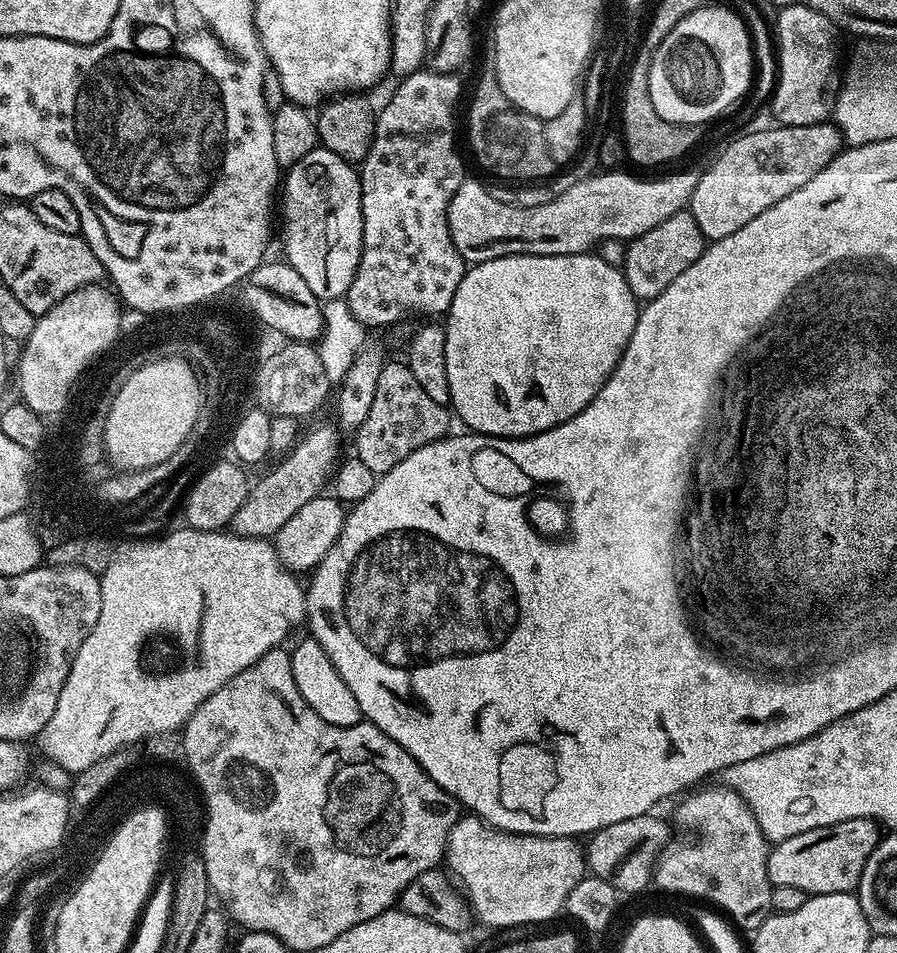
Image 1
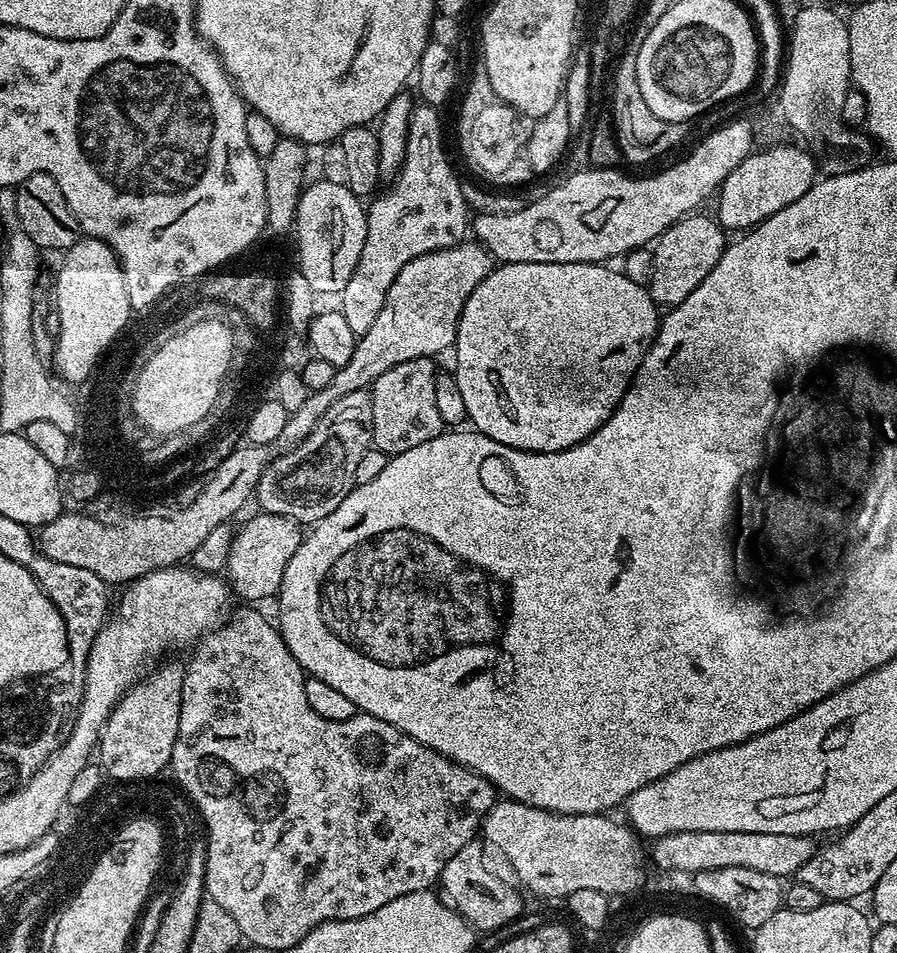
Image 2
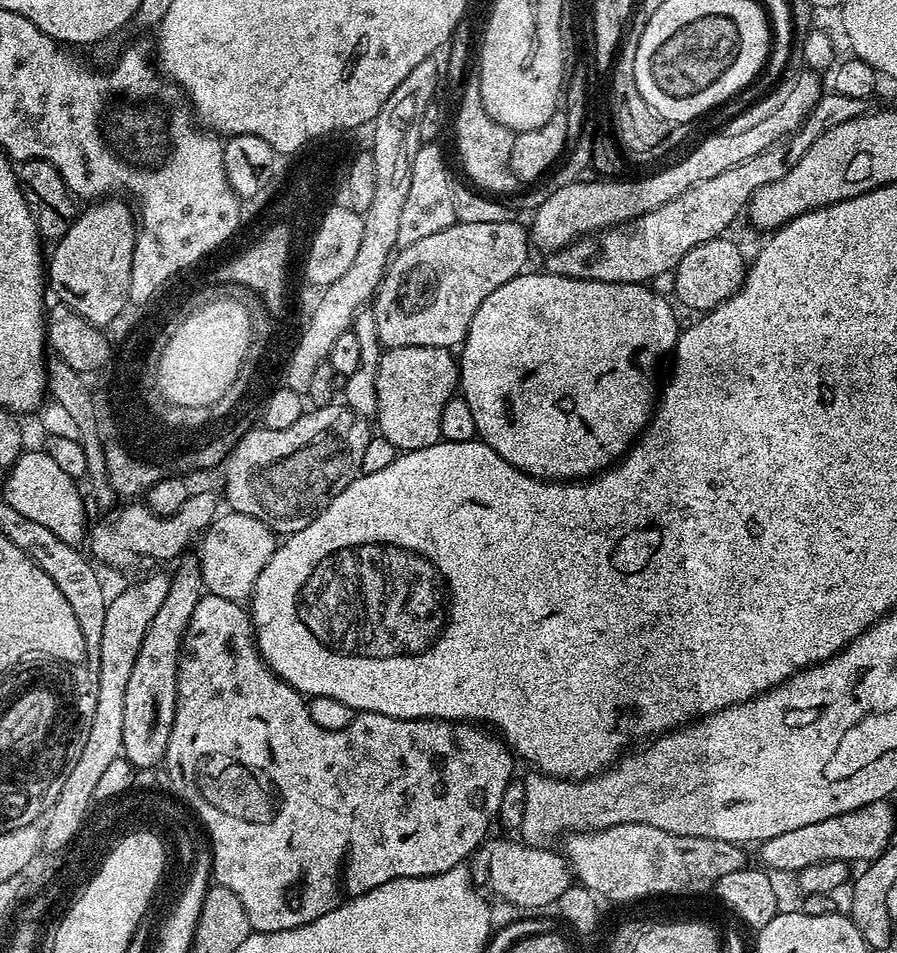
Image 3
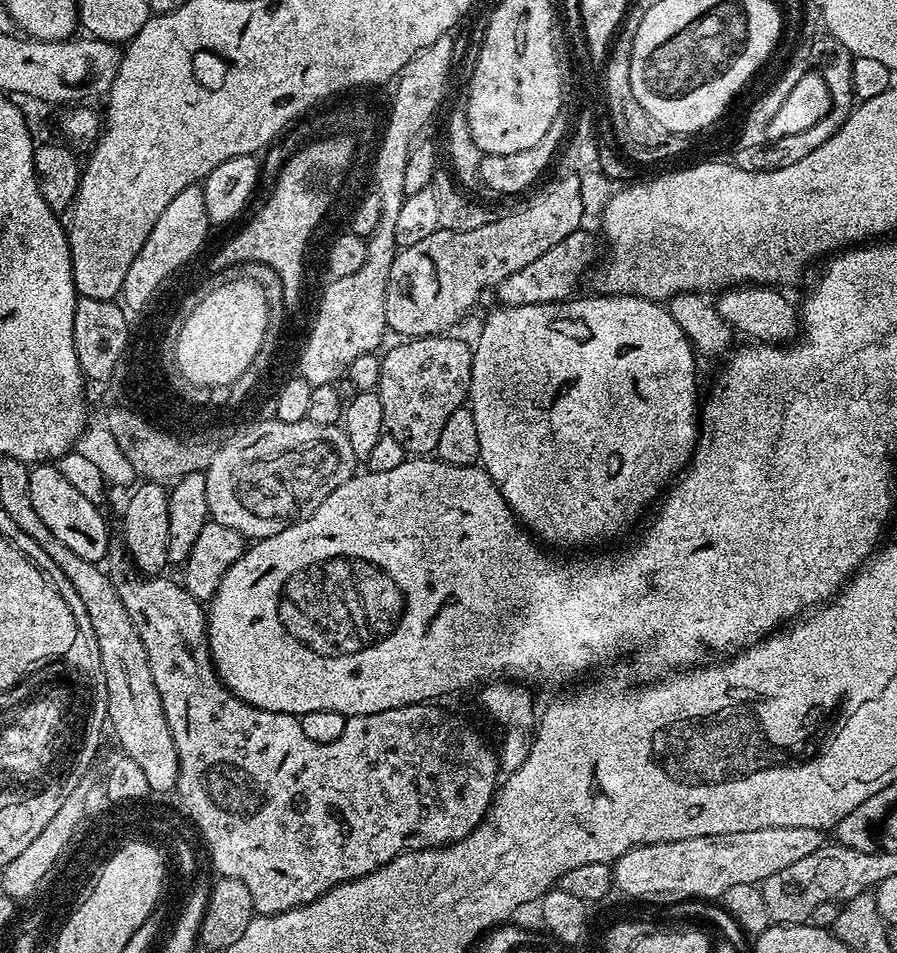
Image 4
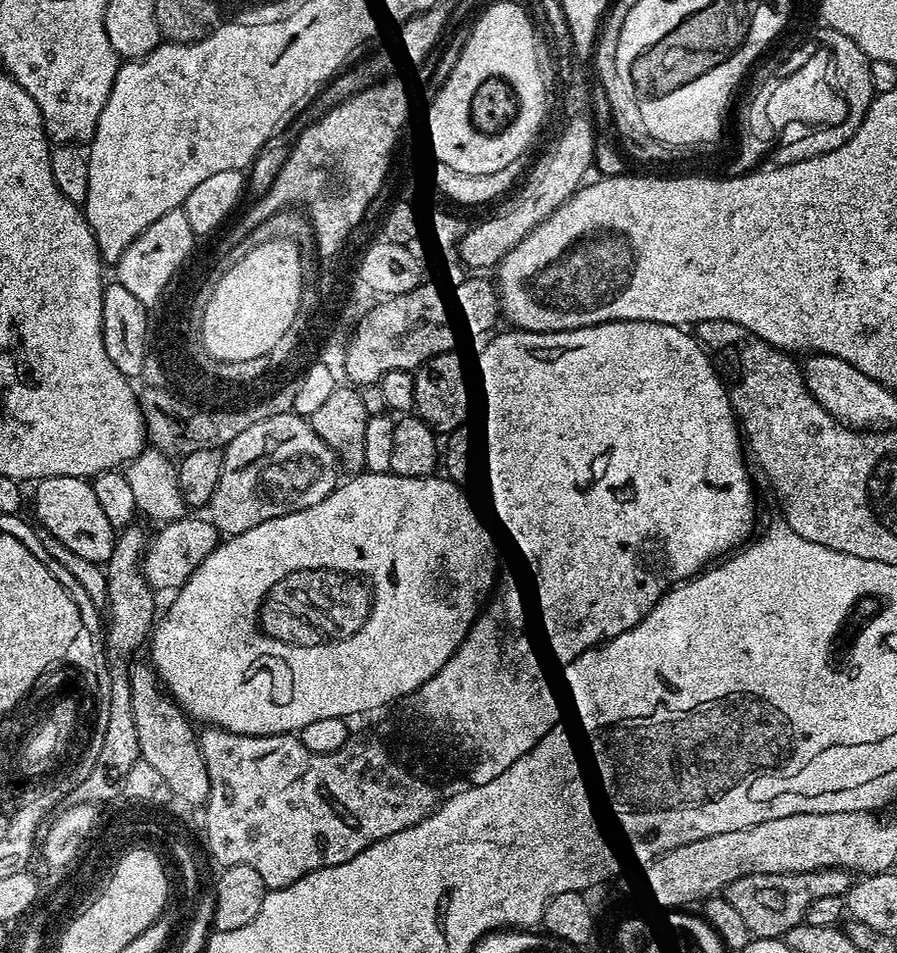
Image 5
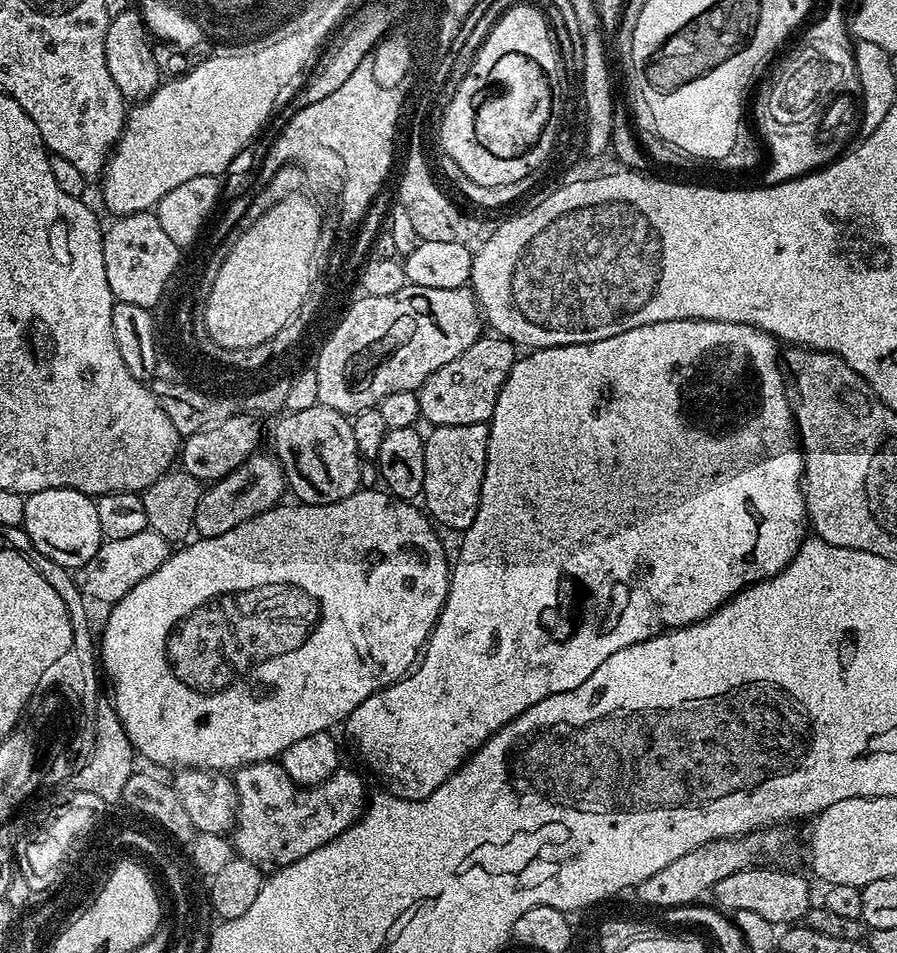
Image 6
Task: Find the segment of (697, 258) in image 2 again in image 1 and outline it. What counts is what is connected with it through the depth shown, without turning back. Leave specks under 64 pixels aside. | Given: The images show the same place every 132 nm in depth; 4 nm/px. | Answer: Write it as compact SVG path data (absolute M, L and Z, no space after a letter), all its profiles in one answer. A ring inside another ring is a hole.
M688 210L666 218L659 228L636 237L627 245L622 271L637 301L647 302L664 293L672 280L700 257L705 247L706 237Z

